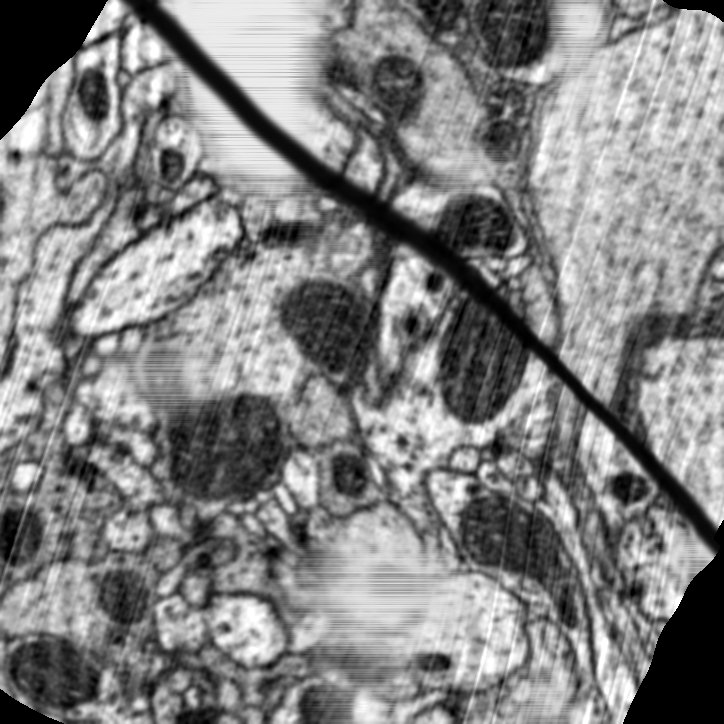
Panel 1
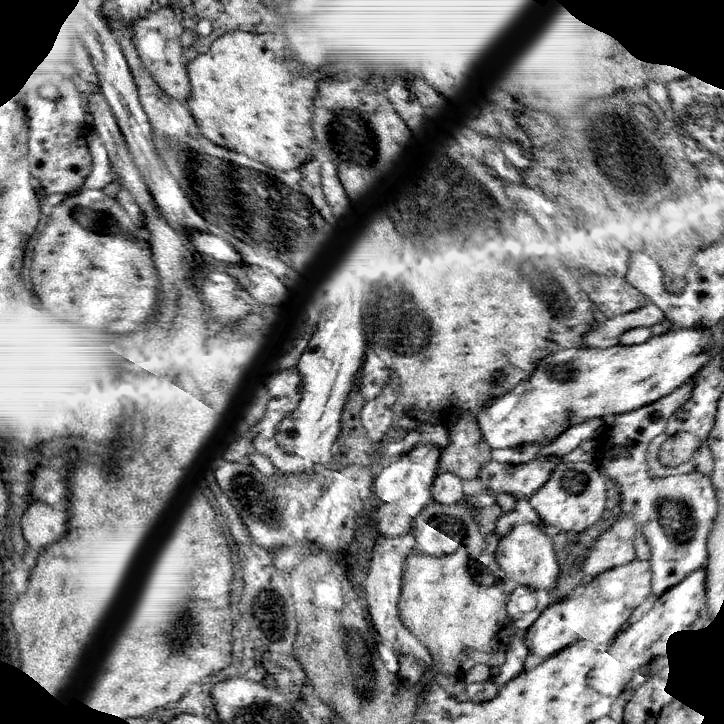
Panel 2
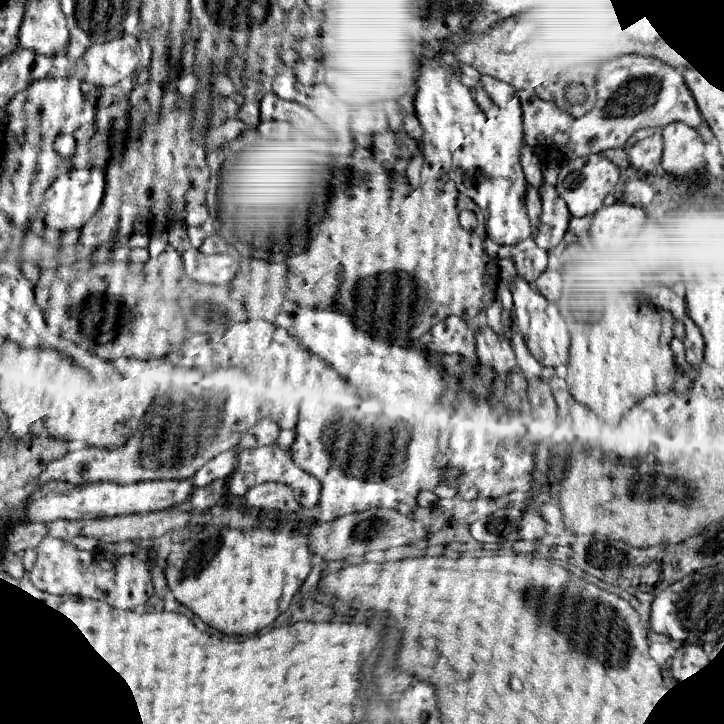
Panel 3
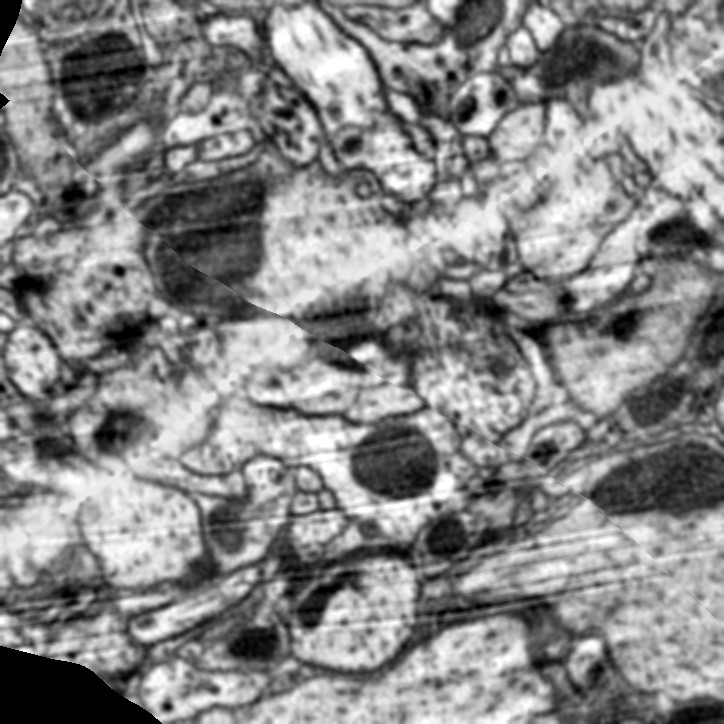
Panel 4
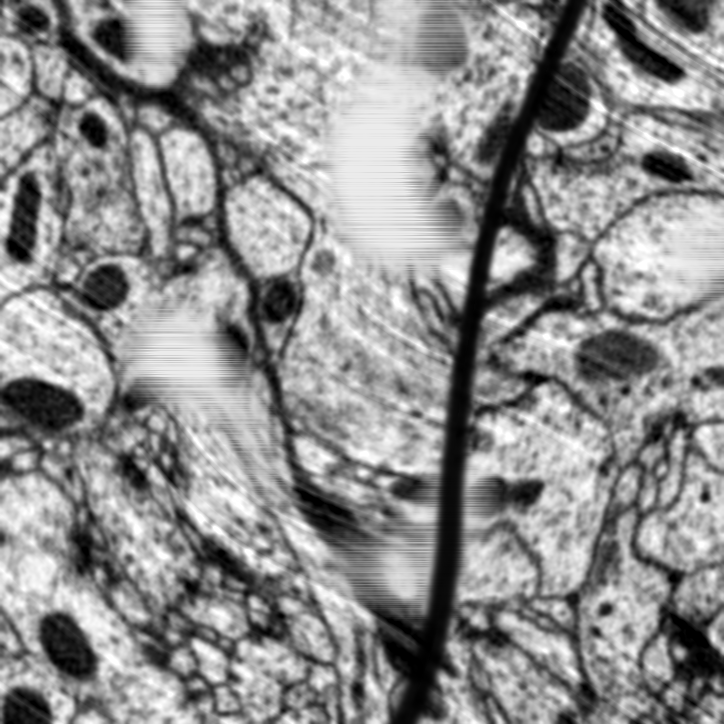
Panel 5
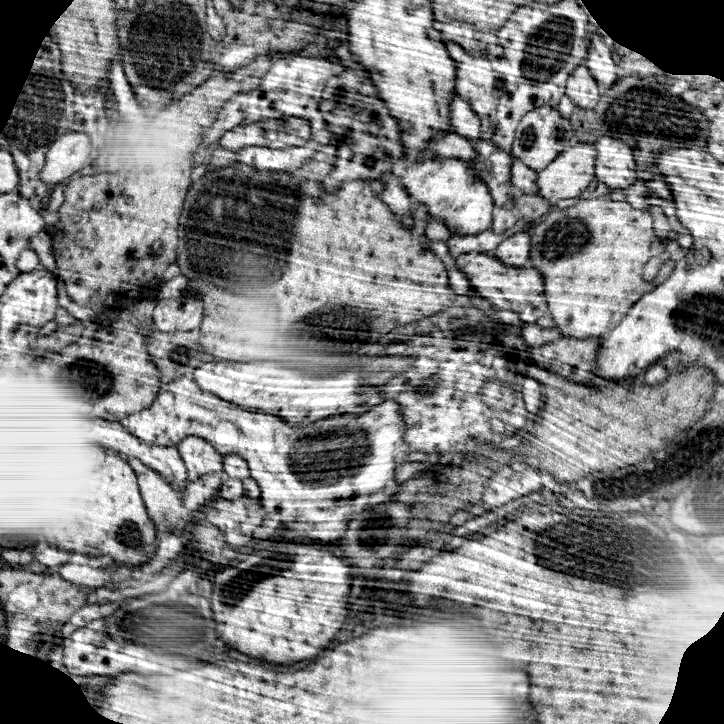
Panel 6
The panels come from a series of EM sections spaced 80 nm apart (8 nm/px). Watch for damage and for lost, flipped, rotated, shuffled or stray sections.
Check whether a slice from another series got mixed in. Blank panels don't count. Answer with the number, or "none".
5

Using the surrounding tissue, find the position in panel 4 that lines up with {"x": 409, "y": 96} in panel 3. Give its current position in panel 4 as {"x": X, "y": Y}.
{"x": 278, "y": 60}

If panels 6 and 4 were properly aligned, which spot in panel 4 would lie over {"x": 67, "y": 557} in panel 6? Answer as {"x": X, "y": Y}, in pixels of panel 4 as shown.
{"x": 130, "y": 605}

